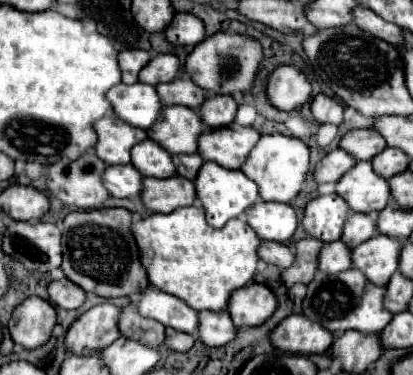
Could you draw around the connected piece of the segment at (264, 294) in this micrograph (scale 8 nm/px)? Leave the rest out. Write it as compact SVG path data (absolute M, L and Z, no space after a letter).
M248 284L242 292L234 292L234 300L230 300L230 316L234 324L240 326L260 326L278 308L278 298L264 284Z

